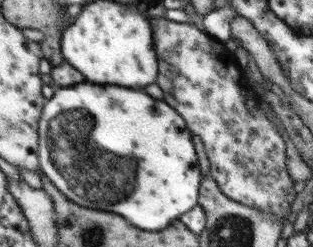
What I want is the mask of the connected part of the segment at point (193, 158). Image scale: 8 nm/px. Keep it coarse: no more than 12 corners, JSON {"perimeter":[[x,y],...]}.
{"perimeter":[[127,87],[45,103],[41,172],[161,231],[197,205],[183,117]]}

